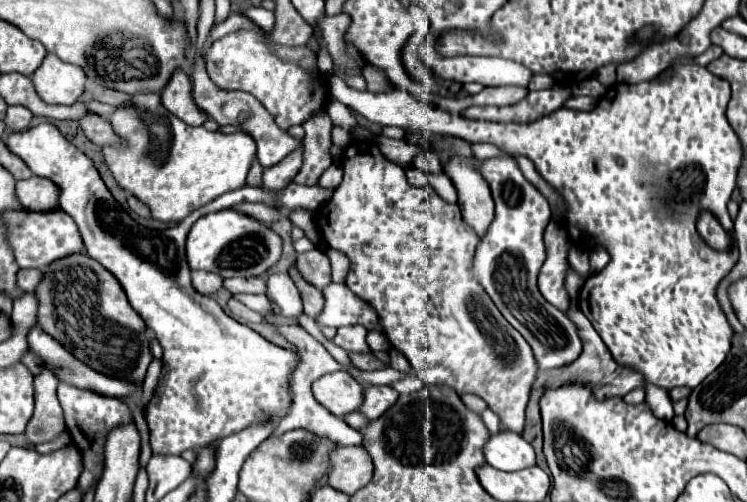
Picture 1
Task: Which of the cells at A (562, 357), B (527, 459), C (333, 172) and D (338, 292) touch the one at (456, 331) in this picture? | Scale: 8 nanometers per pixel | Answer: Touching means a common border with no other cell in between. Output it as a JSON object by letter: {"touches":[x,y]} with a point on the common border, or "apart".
{"A":{"touches":[500,311]},"B":{"touches":[512,430]},"C":{"touches":[342,174]},"D":{"touches":[366,302]}}

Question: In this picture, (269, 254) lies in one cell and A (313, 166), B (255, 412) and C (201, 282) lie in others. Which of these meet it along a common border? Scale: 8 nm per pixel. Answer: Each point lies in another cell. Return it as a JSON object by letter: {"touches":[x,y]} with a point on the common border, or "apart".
{"A":"apart","B":{"touches":[190,229]},"C":{"touches":[210,272]}}

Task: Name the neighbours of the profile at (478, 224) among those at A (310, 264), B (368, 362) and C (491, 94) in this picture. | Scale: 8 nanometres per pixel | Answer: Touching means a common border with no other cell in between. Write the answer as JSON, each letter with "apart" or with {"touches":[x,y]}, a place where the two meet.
{"A":"apart","B":"apart","C":"apart"}

